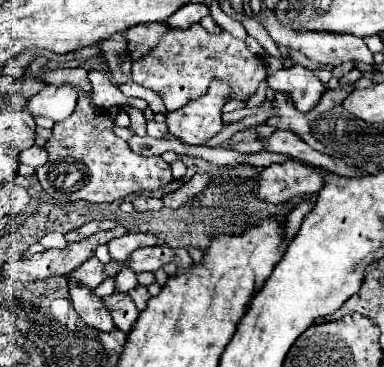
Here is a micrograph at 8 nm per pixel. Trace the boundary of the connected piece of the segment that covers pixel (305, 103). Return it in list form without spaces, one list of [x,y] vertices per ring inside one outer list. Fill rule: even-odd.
[[[294,65],[290,69],[280,69],[268,77],[268,87],[274,91],[290,93],[294,105],[306,113],[310,111],[324,93],[324,85],[314,71],[304,65]]]

